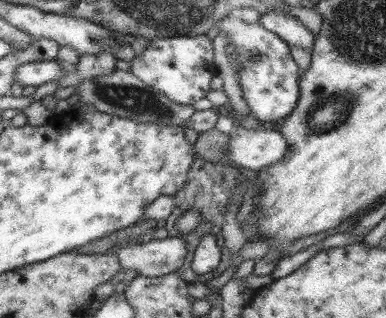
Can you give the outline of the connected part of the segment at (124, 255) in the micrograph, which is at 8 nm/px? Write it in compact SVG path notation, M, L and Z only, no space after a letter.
M181 236L151 239L147 243L132 242L116 248L115 256L122 272L134 270L137 276L161 277L176 273L183 265L187 244Z

